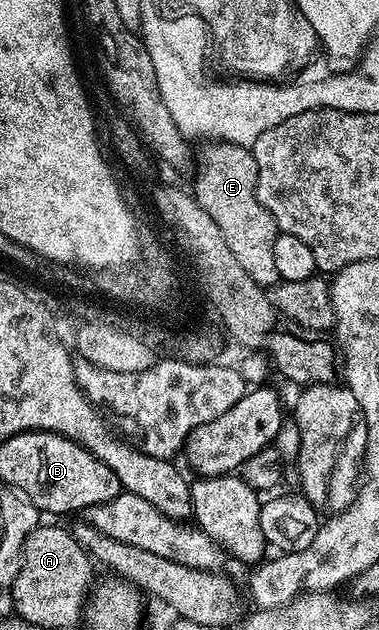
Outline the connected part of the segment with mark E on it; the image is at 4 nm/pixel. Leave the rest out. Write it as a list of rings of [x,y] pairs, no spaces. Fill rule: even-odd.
[[[208,142],[199,159],[205,163],[195,181],[193,196],[219,225],[235,258],[255,284],[272,287],[281,281],[275,267],[275,239],[279,230],[275,219],[257,198],[257,164],[252,148],[225,142]]]

